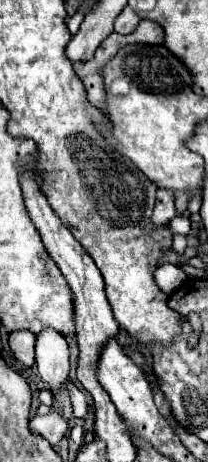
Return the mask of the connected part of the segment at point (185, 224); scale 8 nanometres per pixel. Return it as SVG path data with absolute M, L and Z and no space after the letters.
M175 215L175 217L171 219L169 227L171 227L171 231L173 231L173 233L189 235L189 231L191 231L191 219L189 219L189 217L185 217L185 215Z

